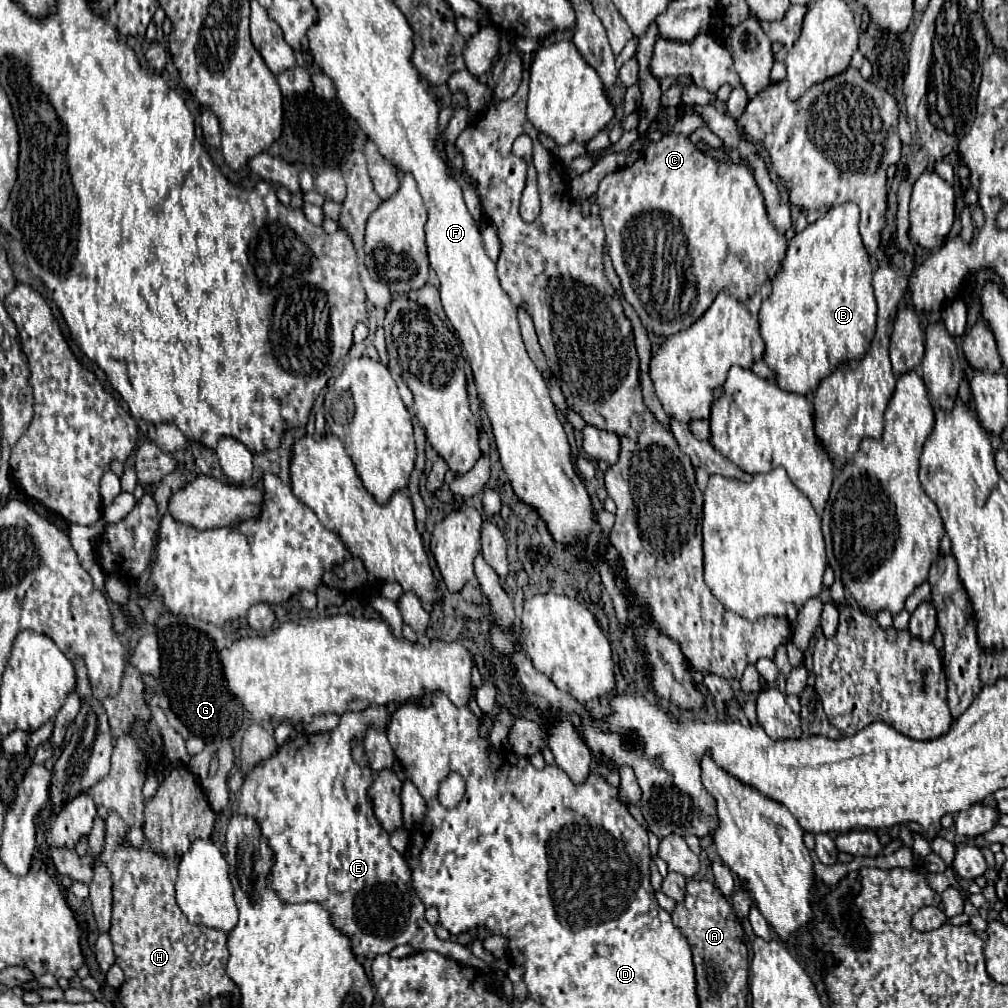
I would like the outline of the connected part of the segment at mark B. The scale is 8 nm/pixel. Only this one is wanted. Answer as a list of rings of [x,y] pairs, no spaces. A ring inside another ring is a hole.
[[[841,203],[831,207],[813,225],[797,233],[789,241],[789,255],[785,255],[781,273],[773,281],[771,295],[763,301],[759,311],[759,333],[765,343],[765,363],[775,373],[775,383],[783,391],[811,395],[821,379],[829,377],[843,361],[861,361],[875,333],[877,303],[871,287],[869,253],[859,235],[859,207],[855,203]]]

